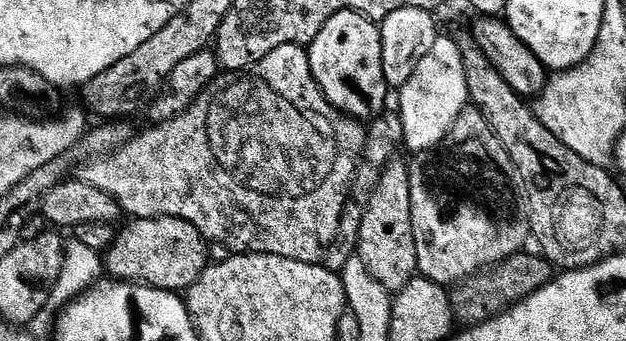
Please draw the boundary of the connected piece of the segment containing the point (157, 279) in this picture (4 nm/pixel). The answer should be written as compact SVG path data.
M140 217L129 222L131 225L115 239L110 245L110 250L104 253L104 269L107 274L111 273L113 280L118 283L137 283L149 285L151 289L169 289L171 291L186 291L190 286L198 282L198 276L206 270L208 258L206 258L207 238L203 237L201 231L192 223L188 223L185 217Z

